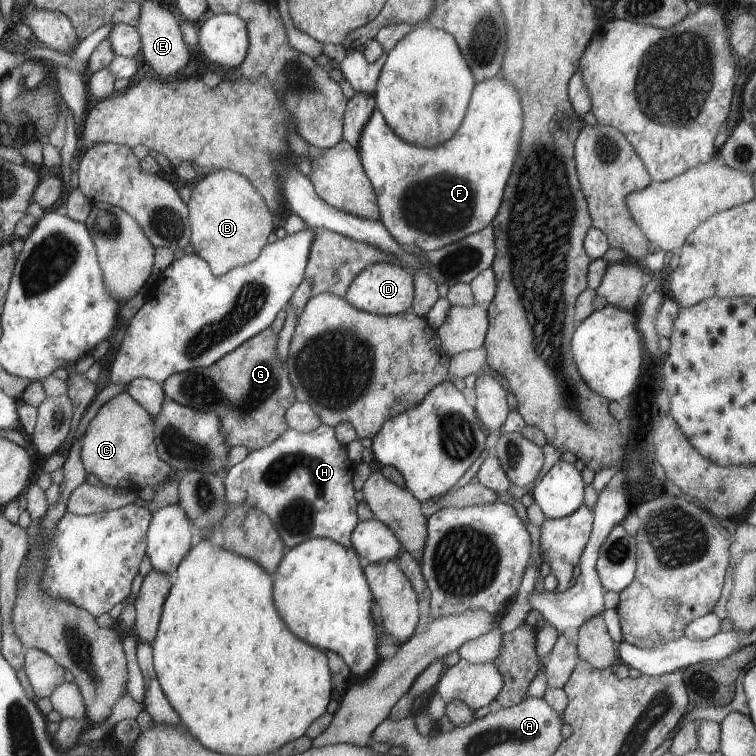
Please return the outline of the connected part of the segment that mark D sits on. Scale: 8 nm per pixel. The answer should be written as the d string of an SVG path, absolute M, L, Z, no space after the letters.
M376 263L366 267L356 279L350 283L345 299L358 310L377 315L400 315L413 306L415 284L412 284L412 276L408 278L408 272L402 265L394 263Z

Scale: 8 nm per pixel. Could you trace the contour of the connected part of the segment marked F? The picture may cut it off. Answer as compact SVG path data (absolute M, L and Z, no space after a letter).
M501 75L477 84L461 127L452 138L434 148L407 143L389 127L385 116L375 108L360 134L358 151L376 189L381 221L388 232L404 248L425 253L436 251L492 224L502 204L506 180L510 178L512 164L520 148L522 127L521 93Z

